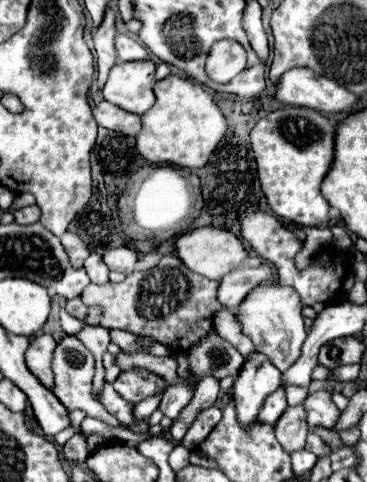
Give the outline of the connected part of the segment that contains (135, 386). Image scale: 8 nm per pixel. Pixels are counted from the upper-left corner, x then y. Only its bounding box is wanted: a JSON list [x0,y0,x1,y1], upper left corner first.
[112,370,167,404]

